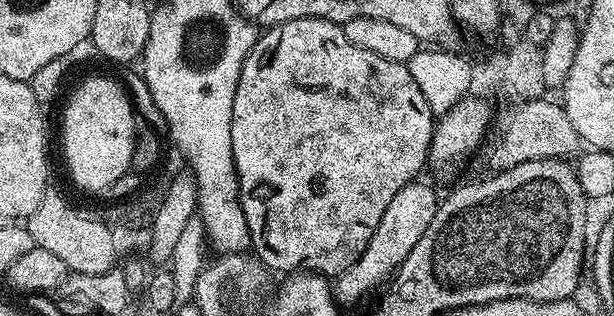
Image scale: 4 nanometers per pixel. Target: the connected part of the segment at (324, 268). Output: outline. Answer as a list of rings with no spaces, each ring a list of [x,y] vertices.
[[[309,16],[267,27],[252,46],[248,58],[244,58],[240,82],[236,82],[236,94],[232,98],[232,158],[238,175],[238,201],[248,222],[253,255],[274,274],[312,272],[327,278],[341,275],[364,254],[391,199],[416,180],[422,167],[427,167],[435,123],[436,113],[428,106],[424,94],[420,94],[420,86],[416,86],[409,67],[400,62],[388,62],[388,58],[380,58],[380,54],[372,54],[372,50],[363,50],[348,42],[341,24]]]

